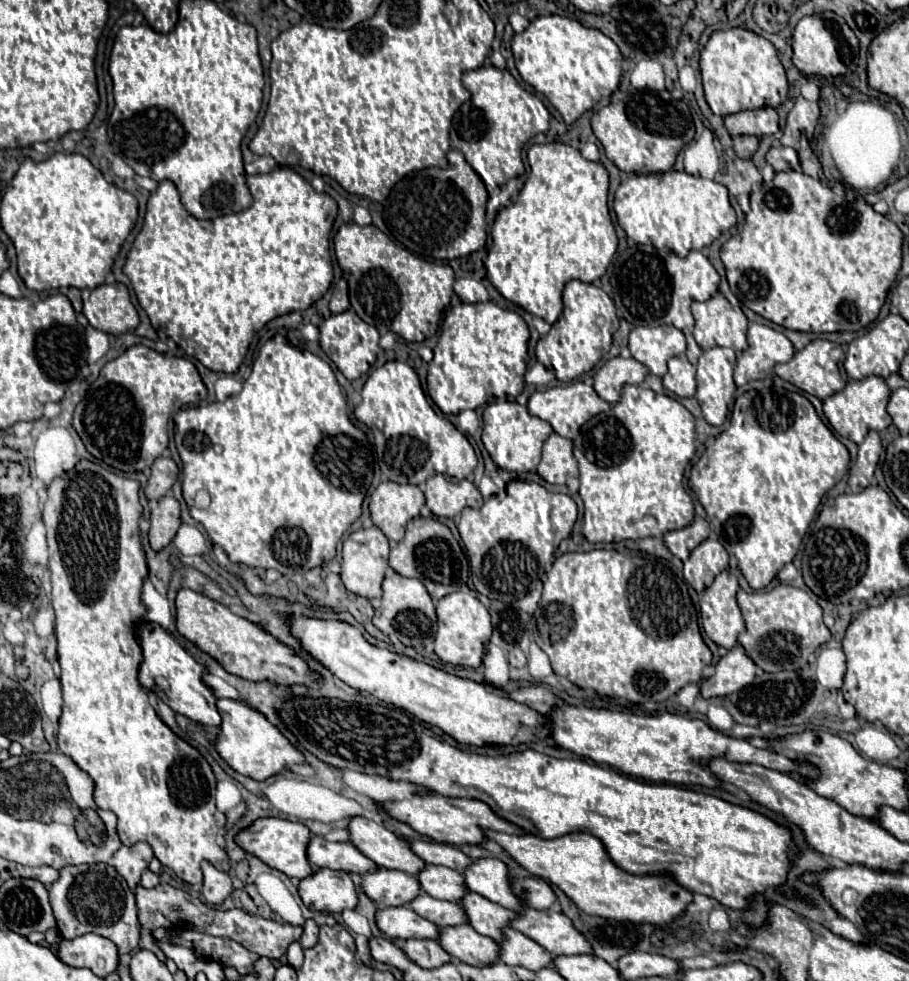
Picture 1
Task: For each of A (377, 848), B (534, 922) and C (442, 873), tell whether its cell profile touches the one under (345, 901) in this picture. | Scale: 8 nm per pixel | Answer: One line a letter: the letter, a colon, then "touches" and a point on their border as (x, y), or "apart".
A: apart
B: apart
C: apart

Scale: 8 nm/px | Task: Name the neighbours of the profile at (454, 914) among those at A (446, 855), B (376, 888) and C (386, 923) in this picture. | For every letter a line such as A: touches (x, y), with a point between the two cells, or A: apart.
A: apart
B: touches (415, 899)
C: touches (423, 917)

